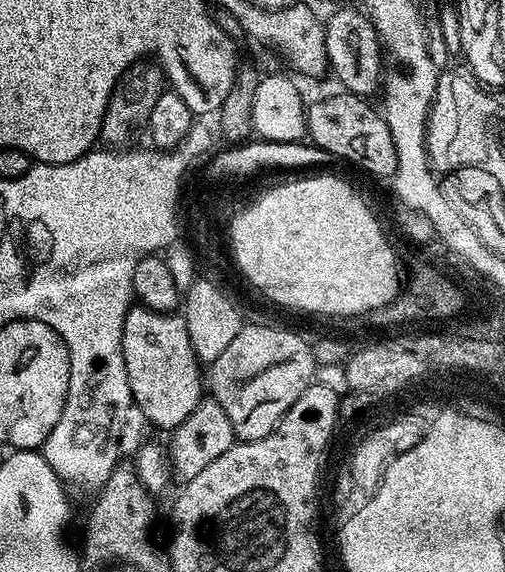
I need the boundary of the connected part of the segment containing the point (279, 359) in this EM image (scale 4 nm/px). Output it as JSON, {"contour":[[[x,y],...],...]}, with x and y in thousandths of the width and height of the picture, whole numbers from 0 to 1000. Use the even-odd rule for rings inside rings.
{"contour":[[[485,565],[412,643],[412,675],[459,738],[465,767],[515,769],[556,738],[570,713],[622,666],[622,607],[594,586],[523,566]]]}

